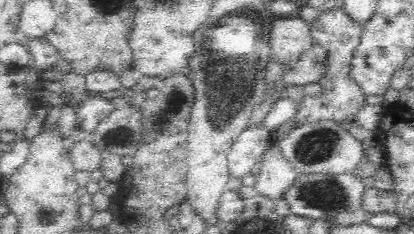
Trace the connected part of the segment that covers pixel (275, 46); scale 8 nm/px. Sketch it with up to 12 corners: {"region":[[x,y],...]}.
{"region":[[301,17],[272,21],[268,46],[285,67],[314,44]]}

